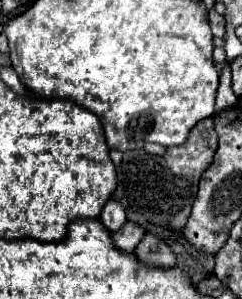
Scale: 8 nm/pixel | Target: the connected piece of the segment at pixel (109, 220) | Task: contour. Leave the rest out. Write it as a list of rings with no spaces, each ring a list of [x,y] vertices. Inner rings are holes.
[[[109,201],[103,211],[101,211],[101,223],[113,233],[113,231],[119,231],[123,225],[125,225],[125,209],[117,203],[117,201]]]

